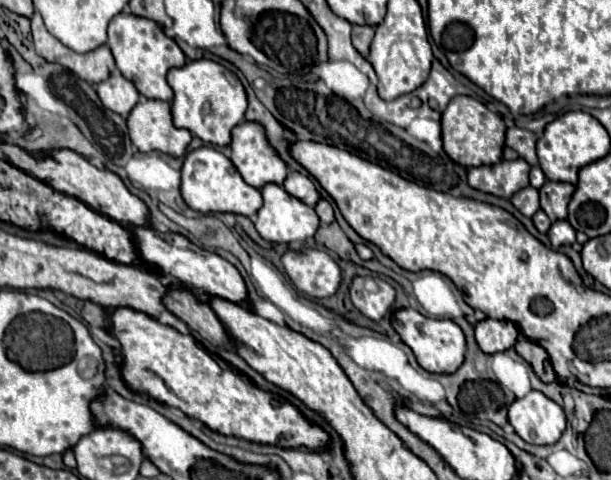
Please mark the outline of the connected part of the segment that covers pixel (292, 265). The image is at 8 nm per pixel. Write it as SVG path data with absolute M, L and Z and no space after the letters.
M309 249L309 255L289 251L283 255L283 267L293 285L309 297L331 297L339 289L341 269L323 251Z

